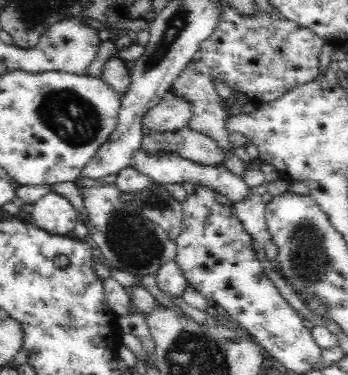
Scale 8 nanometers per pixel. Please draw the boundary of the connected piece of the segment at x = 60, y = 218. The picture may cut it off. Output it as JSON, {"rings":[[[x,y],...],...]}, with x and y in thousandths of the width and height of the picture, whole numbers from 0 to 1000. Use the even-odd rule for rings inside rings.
{"rings":[[[149,509],[124,520],[92,549],[80,581],[141,624],[178,632],[210,627],[216,597],[233,589],[198,531]]]}

